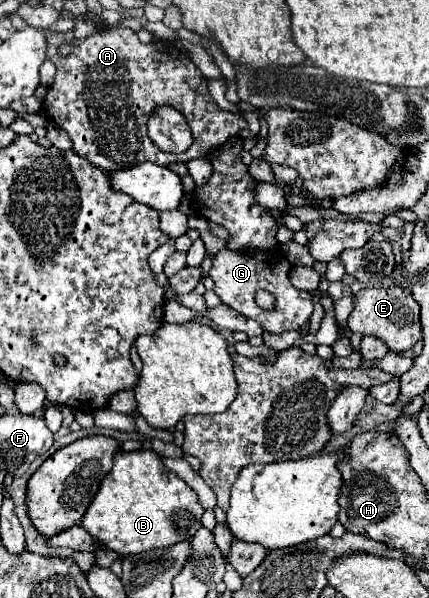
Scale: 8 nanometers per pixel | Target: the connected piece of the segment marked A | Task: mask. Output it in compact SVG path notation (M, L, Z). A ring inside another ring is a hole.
M119 22L103 26L97 34L83 40L75 38L73 54L61 58L57 46L71 40L71 34L73 30L49 32L47 60L57 66L57 76L47 90L43 108L47 116L69 134L73 150L89 160L89 164L113 172L147 160L159 166L187 162L191 158L209 156L229 136L237 136L247 128L243 114L227 112L217 106L207 88L209 78L205 78L191 58L173 42L153 40L151 44L141 44L137 32L121 28ZM165 104L179 110L185 120L189 120L189 128L193 128L193 144L181 154L159 150L147 136L147 122L153 110Z

